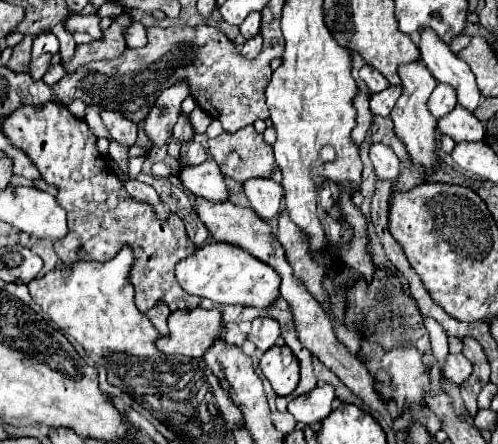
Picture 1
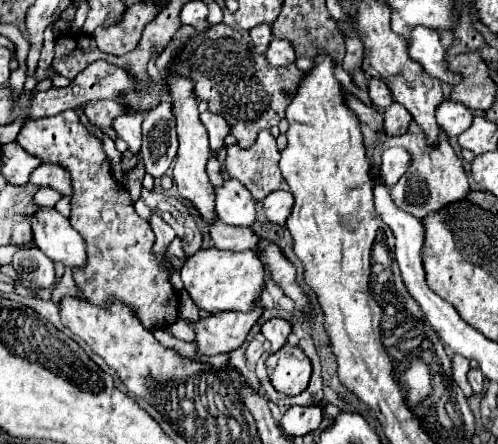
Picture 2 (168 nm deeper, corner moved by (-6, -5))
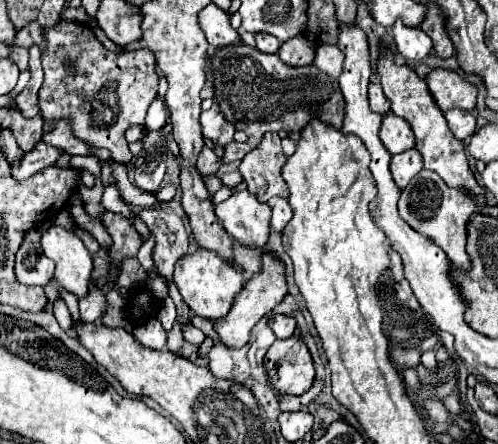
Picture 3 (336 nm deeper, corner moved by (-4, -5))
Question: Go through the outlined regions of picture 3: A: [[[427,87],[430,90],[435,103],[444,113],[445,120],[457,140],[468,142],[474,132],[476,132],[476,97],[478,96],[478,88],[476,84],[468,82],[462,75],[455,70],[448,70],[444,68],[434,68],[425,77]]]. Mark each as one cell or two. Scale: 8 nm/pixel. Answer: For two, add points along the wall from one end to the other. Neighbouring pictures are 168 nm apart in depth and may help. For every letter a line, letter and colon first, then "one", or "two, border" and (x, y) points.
A: two, border (473, 112), (461, 107), (452, 107), (444, 113)

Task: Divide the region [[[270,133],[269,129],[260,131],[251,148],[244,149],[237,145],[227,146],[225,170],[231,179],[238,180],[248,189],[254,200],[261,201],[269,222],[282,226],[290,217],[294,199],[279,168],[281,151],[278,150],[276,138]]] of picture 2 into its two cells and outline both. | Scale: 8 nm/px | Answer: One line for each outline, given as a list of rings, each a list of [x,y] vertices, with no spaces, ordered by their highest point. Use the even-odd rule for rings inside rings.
[[[269,129],[260,131],[251,148],[244,149],[237,145],[227,146],[225,160],[227,174],[231,179],[241,182],[248,189],[252,198],[257,201],[263,201],[271,192],[289,191],[289,186],[279,168],[281,151],[278,150],[276,138],[270,133]]]
[[[290,191],[271,192],[261,201],[267,220],[272,224],[285,225],[290,217],[294,199]]]

